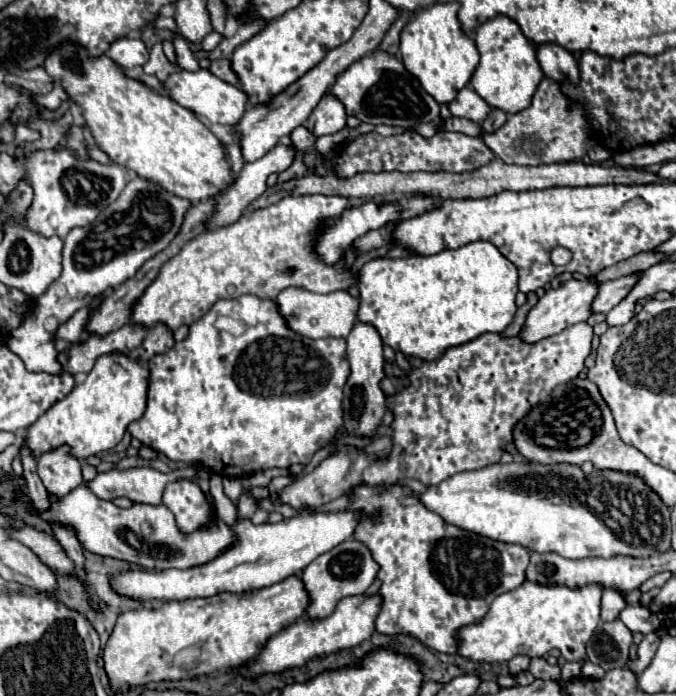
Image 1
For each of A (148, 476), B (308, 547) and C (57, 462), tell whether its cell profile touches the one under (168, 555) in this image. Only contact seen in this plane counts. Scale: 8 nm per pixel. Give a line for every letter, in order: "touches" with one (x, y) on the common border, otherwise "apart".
A: touches (97, 495)
B: touches (205, 563)
C: touches (66, 494)

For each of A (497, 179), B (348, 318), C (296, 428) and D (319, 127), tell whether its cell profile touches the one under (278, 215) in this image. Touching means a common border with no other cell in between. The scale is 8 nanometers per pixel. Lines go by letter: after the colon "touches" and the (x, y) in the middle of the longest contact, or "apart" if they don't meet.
A: touches (300, 196)
B: touches (309, 290)
C: touches (233, 298)
D: apart

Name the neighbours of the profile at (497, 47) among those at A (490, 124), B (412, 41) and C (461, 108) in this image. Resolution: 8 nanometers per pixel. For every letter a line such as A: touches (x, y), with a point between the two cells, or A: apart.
A: touches (501, 110)
B: touches (479, 59)
C: touches (481, 96)

